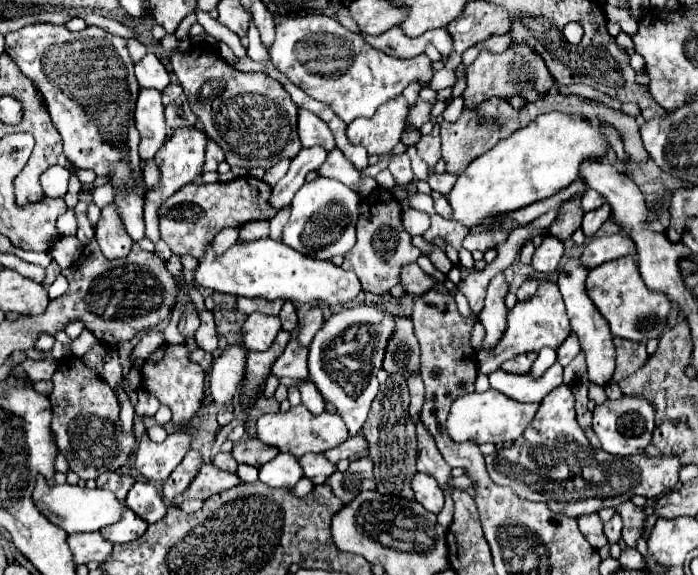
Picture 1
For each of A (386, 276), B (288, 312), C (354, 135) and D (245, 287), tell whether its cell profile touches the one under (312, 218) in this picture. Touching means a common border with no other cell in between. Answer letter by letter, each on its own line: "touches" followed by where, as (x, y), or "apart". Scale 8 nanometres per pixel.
A: touches (355, 227)
B: apart
C: apart
D: touches (303, 253)

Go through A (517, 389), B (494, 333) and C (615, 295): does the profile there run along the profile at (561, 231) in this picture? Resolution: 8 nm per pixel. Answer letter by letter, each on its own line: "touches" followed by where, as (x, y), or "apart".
A: apart
B: apart
C: apart

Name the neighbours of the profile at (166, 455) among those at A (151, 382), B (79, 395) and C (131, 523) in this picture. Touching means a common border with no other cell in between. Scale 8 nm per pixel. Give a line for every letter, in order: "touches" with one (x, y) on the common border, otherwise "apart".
A: touches (180, 428)
B: touches (133, 452)
C: apart

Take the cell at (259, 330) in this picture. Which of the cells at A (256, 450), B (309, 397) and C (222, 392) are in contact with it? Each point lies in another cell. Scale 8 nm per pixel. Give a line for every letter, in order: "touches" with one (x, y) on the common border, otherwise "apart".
A: apart
B: apart
C: touches (242, 346)

